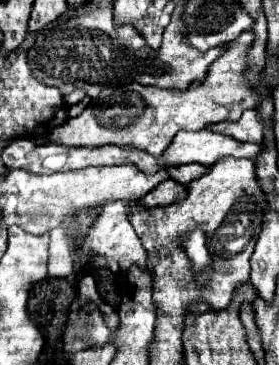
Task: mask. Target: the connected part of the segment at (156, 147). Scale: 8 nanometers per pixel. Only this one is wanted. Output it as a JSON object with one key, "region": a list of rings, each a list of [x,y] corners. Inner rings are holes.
{"region":[[[245,31],[227,43],[225,55],[221,55],[221,59],[209,67],[205,83],[191,83],[191,87],[185,91],[145,87],[139,83],[129,83],[125,87],[103,87],[99,97],[91,99],[89,107],[85,107],[79,117],[67,119],[63,125],[53,129],[51,141],[67,147],[103,147],[113,143],[119,147],[137,147],[161,157],[179,129],[199,131],[225,119],[235,121],[245,109],[253,109],[261,99],[261,95],[243,79],[251,43],[253,31]]]}

